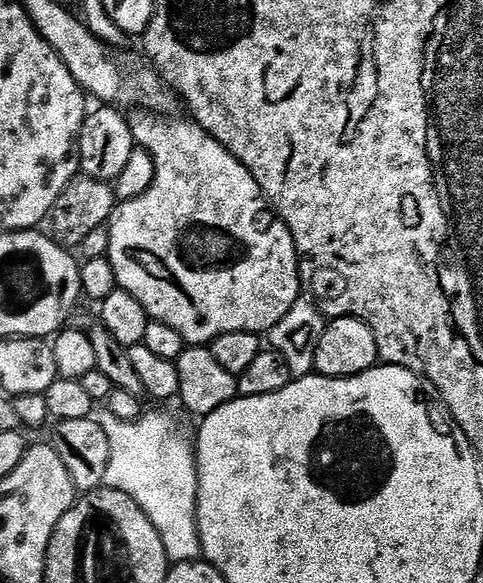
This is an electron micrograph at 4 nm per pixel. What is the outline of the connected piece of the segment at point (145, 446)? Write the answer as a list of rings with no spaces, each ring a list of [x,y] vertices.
[[[104,410],[99,413],[98,419],[102,430],[106,430],[110,438],[110,462],[104,475],[104,484],[114,490],[122,490],[122,494],[130,494],[130,498],[134,498],[138,506],[142,506],[146,518],[154,522],[172,564],[185,564],[191,560],[201,559],[199,518],[196,516],[196,450],[190,436],[180,429],[180,424],[174,417],[167,416],[164,412],[148,410],[134,422],[122,422],[122,418],[114,418],[114,414]]]

